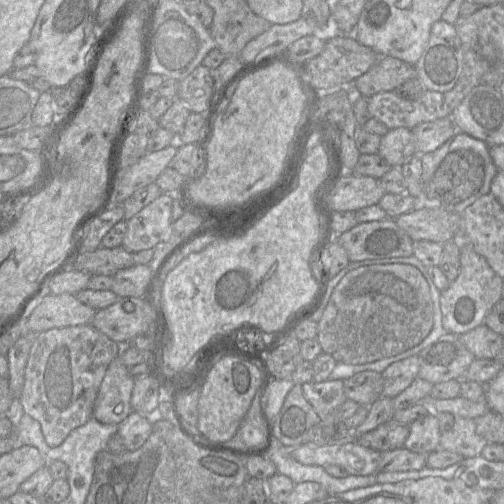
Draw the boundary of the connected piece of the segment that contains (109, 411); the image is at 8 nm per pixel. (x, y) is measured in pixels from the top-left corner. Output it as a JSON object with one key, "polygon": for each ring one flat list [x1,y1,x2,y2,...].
{"polygon":[[116,356,109,364,93,407,93,416,101,423,118,425,133,411,131,396,135,378]]}

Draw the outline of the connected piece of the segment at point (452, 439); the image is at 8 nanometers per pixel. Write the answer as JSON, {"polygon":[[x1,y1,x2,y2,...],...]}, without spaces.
{"polygon":[[461,417,449,431,442,432,439,449,472,458,481,455,487,444,488,441,477,433,475,419]]}

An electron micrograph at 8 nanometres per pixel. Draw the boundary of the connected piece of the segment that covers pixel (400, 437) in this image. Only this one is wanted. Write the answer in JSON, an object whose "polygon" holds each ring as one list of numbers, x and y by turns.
{"polygon":[[393,419,358,437,357,442,379,452,404,447,409,436,409,425,398,423]]}

